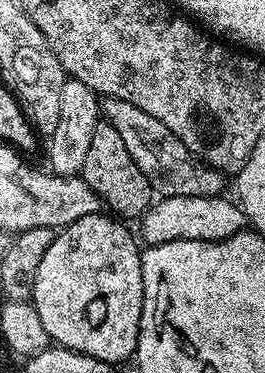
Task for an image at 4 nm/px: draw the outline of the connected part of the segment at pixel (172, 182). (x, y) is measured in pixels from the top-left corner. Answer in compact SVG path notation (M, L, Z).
M105 97L102 101L102 117L107 124L118 131L126 151L130 151L130 159L138 163L138 171L146 175L153 194L160 197L173 197L174 195L202 195L203 197L219 197L225 192L225 174L218 169L212 169L207 163L193 155L166 127L166 123L154 119L142 107L134 107L134 103L126 103L117 97Z

